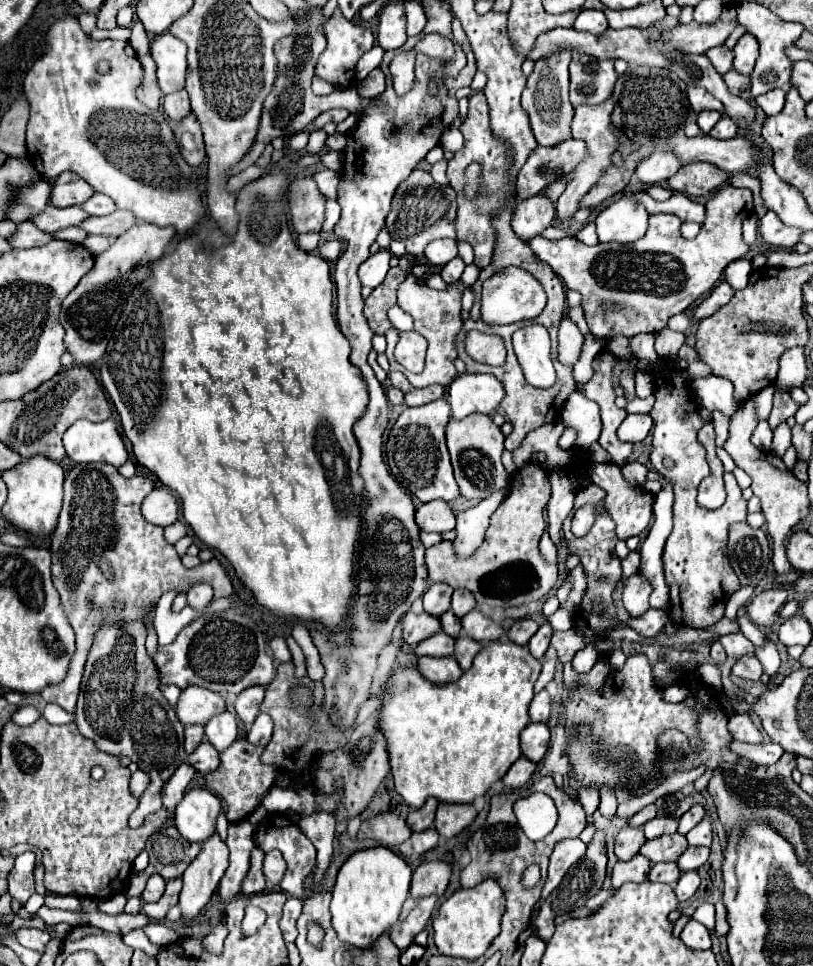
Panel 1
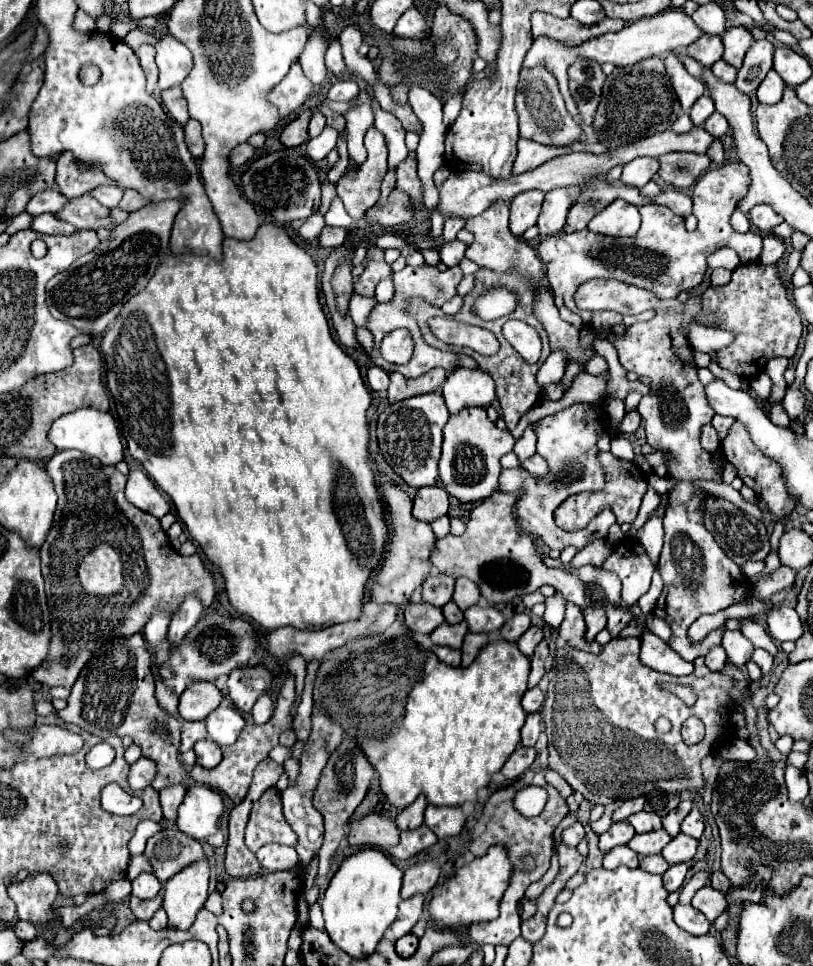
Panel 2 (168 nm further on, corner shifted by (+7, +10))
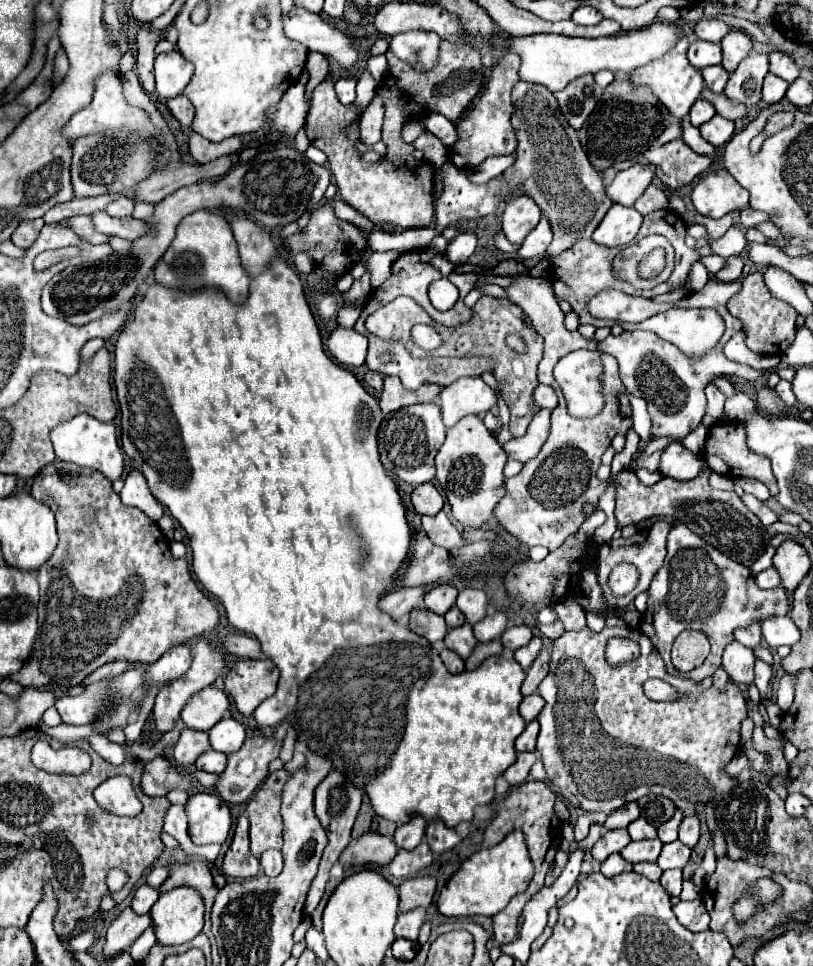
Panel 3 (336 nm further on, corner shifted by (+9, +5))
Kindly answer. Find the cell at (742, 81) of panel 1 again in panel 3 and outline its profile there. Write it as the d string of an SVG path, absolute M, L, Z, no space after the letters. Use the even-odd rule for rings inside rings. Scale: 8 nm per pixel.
M721 65L705 67L701 71L701 75L703 75L703 81L705 81L705 87L711 89L713 93L721 93L727 85L727 79L729 79L729 73Z

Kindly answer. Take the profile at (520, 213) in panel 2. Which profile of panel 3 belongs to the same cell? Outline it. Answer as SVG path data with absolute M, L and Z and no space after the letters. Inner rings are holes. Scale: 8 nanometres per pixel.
M511 197L503 211L503 233L513 245L521 245L523 237L537 227L539 219L541 211L531 197Z

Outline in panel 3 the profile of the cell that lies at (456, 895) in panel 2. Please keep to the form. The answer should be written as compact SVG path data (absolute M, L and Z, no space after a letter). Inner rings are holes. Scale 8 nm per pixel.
M521 831L509 833L501 843L489 849L481 849L463 861L459 871L449 879L437 899L437 909L445 917L473 917L495 915L507 907L511 897L525 891L533 879L533 863Z

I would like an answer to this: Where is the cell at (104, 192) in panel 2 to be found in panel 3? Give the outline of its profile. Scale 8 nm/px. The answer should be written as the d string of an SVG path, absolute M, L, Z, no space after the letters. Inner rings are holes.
M121 195L117 201L113 201L111 205L107 205L107 213L111 215L111 217L131 217L131 213L133 213L133 201L131 199L127 199L125 195Z

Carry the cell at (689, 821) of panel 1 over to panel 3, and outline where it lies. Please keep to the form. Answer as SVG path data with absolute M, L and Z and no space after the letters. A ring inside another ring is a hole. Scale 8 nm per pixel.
M677 809L675 815L657 829L657 835L659 835L659 841L661 841L661 843L671 843L671 841L677 839L677 831L679 831L681 819L683 819L683 813Z

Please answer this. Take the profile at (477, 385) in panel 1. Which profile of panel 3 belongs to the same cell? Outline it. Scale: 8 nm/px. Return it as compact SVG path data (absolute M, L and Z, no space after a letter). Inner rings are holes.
M461 377L441 389L441 417L447 427L453 427L465 415L487 413L497 397L481 377Z

